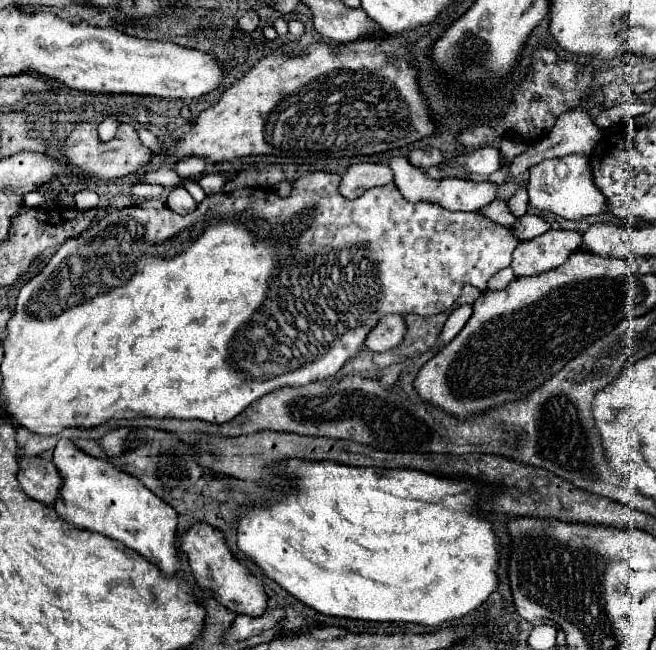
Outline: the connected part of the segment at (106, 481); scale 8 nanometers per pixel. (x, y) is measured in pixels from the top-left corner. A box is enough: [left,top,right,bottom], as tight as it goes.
[53,438,181,578]

